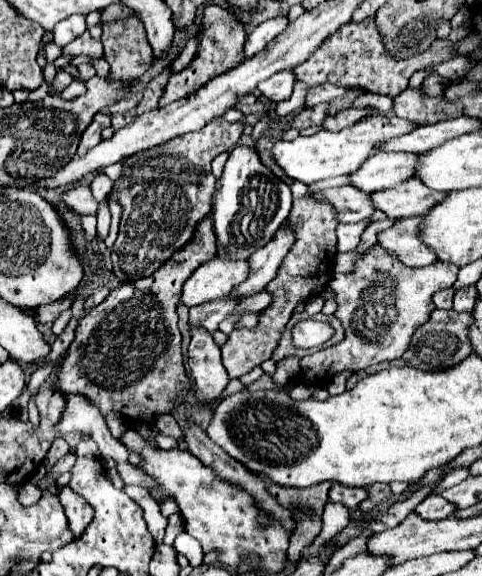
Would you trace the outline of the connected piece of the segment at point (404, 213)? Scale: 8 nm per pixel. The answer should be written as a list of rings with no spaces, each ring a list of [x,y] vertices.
[[[411,178],[397,188],[373,192],[373,204],[383,210],[389,218],[409,218],[425,216],[433,206],[443,202],[449,192],[435,192],[423,184],[419,178]]]

